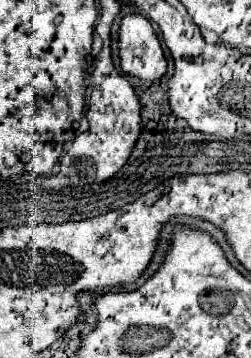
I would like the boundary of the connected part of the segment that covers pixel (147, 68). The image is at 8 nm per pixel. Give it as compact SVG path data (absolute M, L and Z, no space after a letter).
M125 16L119 30L121 70L129 76L157 82L167 72L161 44L145 16Z

